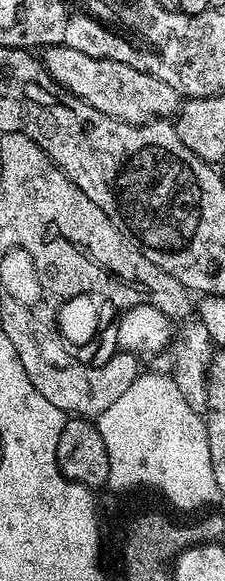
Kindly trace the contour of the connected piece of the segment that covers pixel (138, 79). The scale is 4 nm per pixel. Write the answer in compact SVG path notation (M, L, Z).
M68 46L44 49L41 61L43 69L58 86L85 100L85 104L97 108L97 112L105 112L105 116L113 116L134 126L170 119L181 105L181 95L169 88L165 80L161 80L155 74L141 72L137 67L124 62L85 56L85 52L77 52L77 48Z

